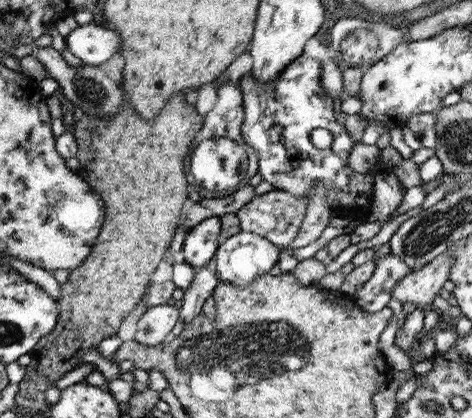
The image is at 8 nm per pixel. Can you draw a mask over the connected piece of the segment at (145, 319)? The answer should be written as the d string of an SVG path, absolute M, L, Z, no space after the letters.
M174 305L152 306L140 318L134 339L148 346L156 346L170 337L172 328L180 318L180 310Z

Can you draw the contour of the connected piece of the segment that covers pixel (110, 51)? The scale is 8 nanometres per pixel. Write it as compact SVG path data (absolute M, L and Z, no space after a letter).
M99 20L76 27L64 38L68 50L87 66L99 67L121 48L120 31Z

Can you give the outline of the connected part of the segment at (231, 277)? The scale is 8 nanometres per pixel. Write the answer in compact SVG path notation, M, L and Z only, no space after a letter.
M242 231L225 240L216 254L214 254L213 263L216 269L216 275L220 282L228 281L236 287L246 287L266 273L276 272L278 256L280 256L281 247L272 244L266 238L253 233Z

